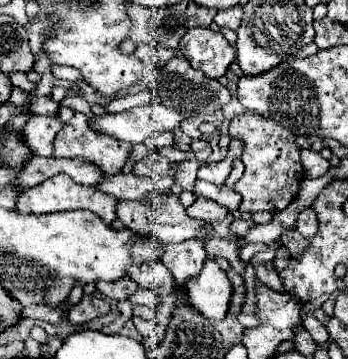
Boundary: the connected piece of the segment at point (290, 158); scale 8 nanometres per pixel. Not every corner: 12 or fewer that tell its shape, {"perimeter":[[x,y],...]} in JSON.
{"perimeter":[[251,112],[233,118],[245,144],[241,212],[283,210],[303,180],[299,144]]}

